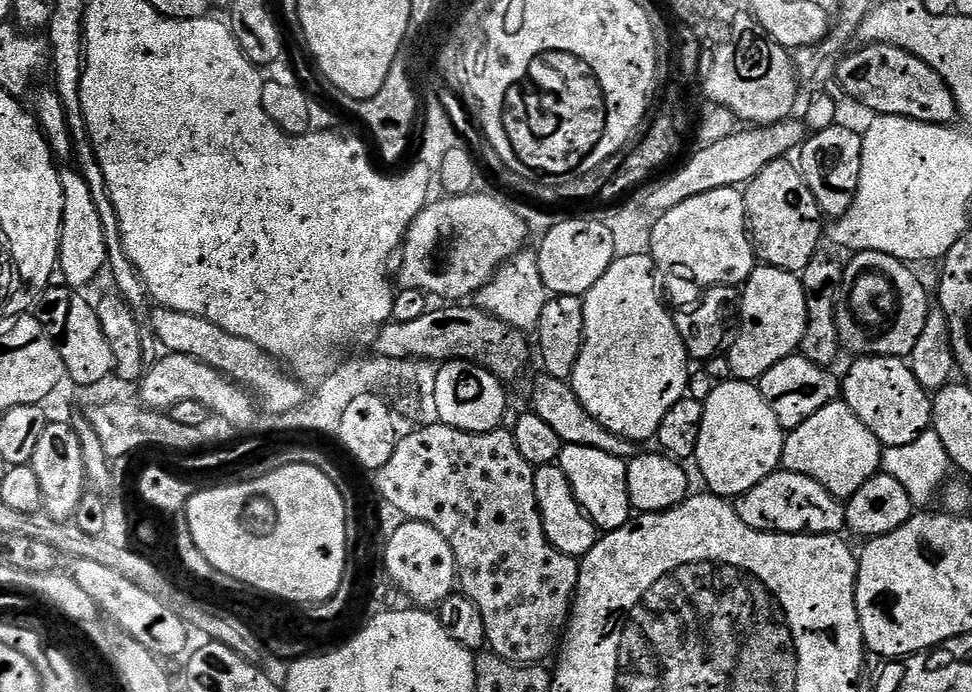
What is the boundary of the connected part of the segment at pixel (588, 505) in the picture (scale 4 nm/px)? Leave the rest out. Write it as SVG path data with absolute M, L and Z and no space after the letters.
M565 444L558 461L560 468L570 478L570 486L583 506L584 513L596 523L601 533L613 532L633 519L634 509L628 489L628 466L623 459L588 445Z

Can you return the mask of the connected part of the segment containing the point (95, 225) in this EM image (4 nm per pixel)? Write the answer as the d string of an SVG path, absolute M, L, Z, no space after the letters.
M64 170L60 173L60 181L62 182L62 202L64 205L62 206L62 234L60 235L60 259L58 261L58 272L61 277L64 275L63 283L67 285L67 287L73 290L84 290L84 287L86 287L100 271L102 271L102 273L105 271L108 263L105 235L102 234L101 219L98 218L97 207L94 206L93 197L90 195L90 189L86 184L86 179L84 179L84 177L82 177L76 170L71 170L71 172Z

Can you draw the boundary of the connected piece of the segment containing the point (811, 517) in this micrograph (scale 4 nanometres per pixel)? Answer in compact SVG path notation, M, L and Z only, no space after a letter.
M777 470L758 482L746 494L735 497L734 507L738 518L759 532L785 532L795 536L826 536L839 533L845 527L845 505L830 494L826 486L787 470Z

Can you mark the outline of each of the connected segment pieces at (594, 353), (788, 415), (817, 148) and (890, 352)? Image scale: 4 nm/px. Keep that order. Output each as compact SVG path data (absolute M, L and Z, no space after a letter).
M649 254L617 256L612 265L594 282L592 289L583 296L584 345L578 354L570 385L582 406L598 423L622 439L640 442L651 441L656 435L666 410L674 402L684 399L688 390L690 357L678 334L673 313L660 301L656 289L658 269Z
M797 354L782 358L778 366L766 370L758 387L762 398L766 398L766 406L774 410L774 418L778 418L785 430L791 430L802 426L802 422L806 422L810 414L818 414L822 406L833 403L841 395L842 384L834 373L835 371L823 368L821 364L810 362L802 354Z
M843 122L832 124L826 130L811 133L798 149L798 167L810 194L818 202L821 213L828 218L838 218L850 210L858 190L858 174L862 170L863 135L847 128Z
M858 252L851 257L849 264L843 265L844 281L840 284L840 294L836 297L836 325L838 326L838 334L840 335L840 343L845 349L848 348L857 357L866 356L899 356L901 358L911 357L914 346L918 342L919 336L922 334L922 326L926 326L926 314L930 297L926 294L926 290L922 290L922 282L919 275L915 271L911 272L909 265L903 260L894 258L890 254L882 254L881 252Z

